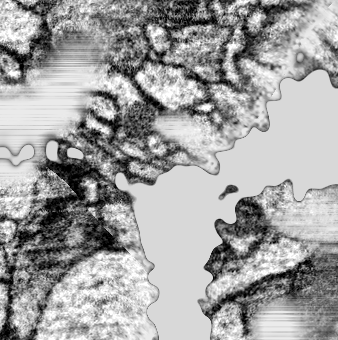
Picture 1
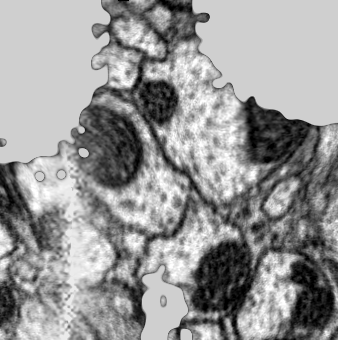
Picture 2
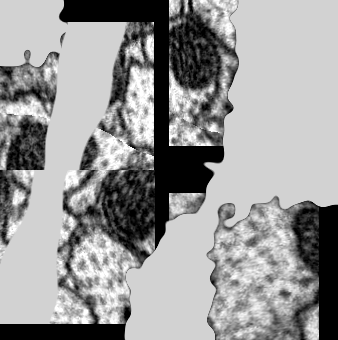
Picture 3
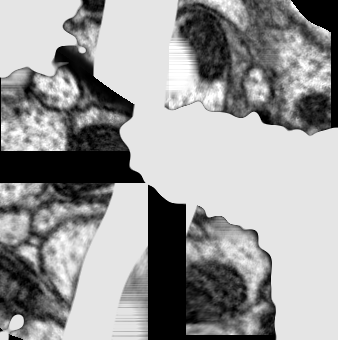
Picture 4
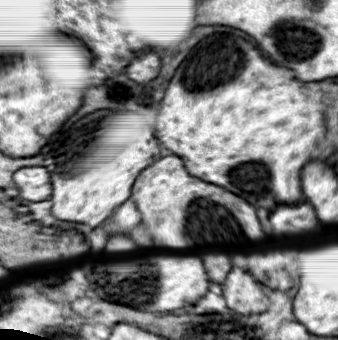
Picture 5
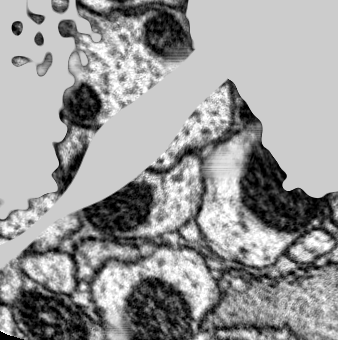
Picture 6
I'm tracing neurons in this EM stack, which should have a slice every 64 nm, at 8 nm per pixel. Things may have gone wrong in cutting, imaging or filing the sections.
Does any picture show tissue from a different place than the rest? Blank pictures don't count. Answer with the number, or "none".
1

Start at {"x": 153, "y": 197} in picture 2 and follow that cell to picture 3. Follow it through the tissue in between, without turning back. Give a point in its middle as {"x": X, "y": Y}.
{"x": 148, "y": 186}

